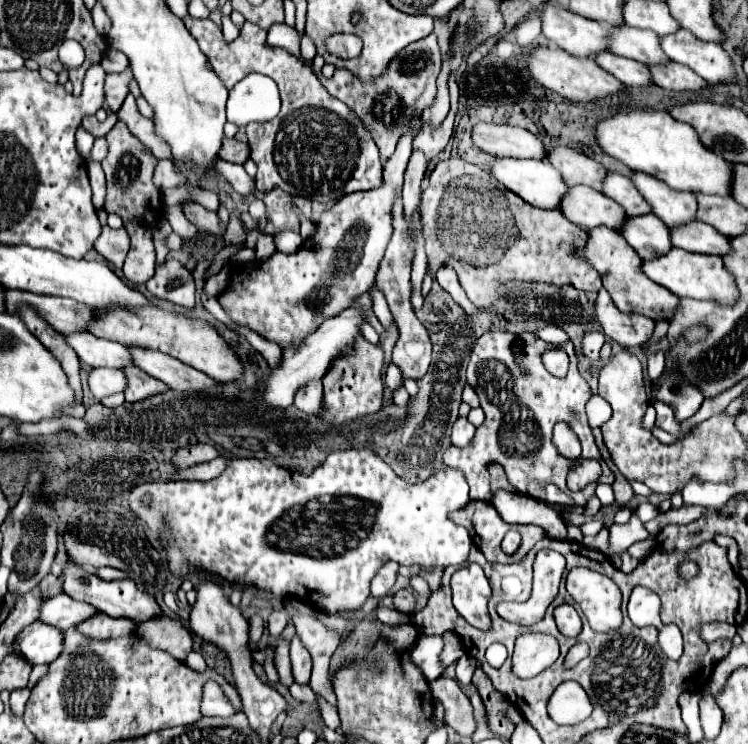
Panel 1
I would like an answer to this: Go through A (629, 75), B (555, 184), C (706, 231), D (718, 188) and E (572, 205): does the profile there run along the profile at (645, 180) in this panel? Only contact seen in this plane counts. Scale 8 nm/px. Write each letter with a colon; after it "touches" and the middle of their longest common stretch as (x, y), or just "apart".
A: apart
B: apart
C: touches (682, 224)
D: touches (662, 180)
E: apart

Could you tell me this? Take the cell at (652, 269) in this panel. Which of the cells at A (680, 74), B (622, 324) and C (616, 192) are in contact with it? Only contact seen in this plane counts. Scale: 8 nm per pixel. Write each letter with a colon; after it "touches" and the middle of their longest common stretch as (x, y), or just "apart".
A: apart
B: apart
C: apart

